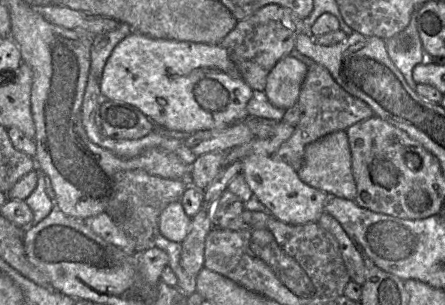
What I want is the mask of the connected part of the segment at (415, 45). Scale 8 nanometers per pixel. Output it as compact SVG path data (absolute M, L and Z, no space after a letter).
M416 16L411 17L410 24L403 32L385 41L389 57L416 90L418 83L413 78L413 70L427 56L417 31Z

